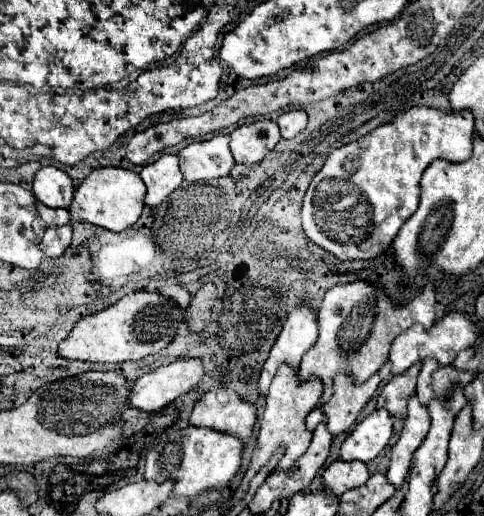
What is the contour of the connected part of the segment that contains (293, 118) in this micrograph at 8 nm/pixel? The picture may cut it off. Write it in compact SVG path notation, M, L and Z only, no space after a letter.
M290 110L278 118L282 138L294 138L306 128L306 124L308 124L308 114L304 110Z

